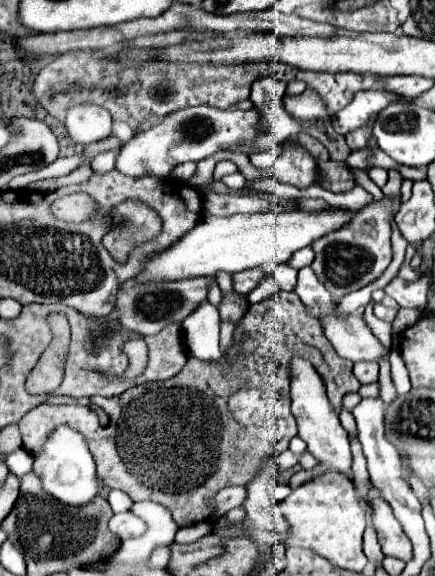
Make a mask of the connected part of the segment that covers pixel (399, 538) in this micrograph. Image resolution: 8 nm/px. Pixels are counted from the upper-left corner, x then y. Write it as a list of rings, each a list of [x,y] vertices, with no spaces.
[[[373,496],[369,500],[369,510],[371,510],[371,524],[377,532],[381,550],[385,556],[395,556],[399,560],[411,560],[411,540],[405,536],[399,520],[393,516],[393,510],[385,500],[379,496]]]

